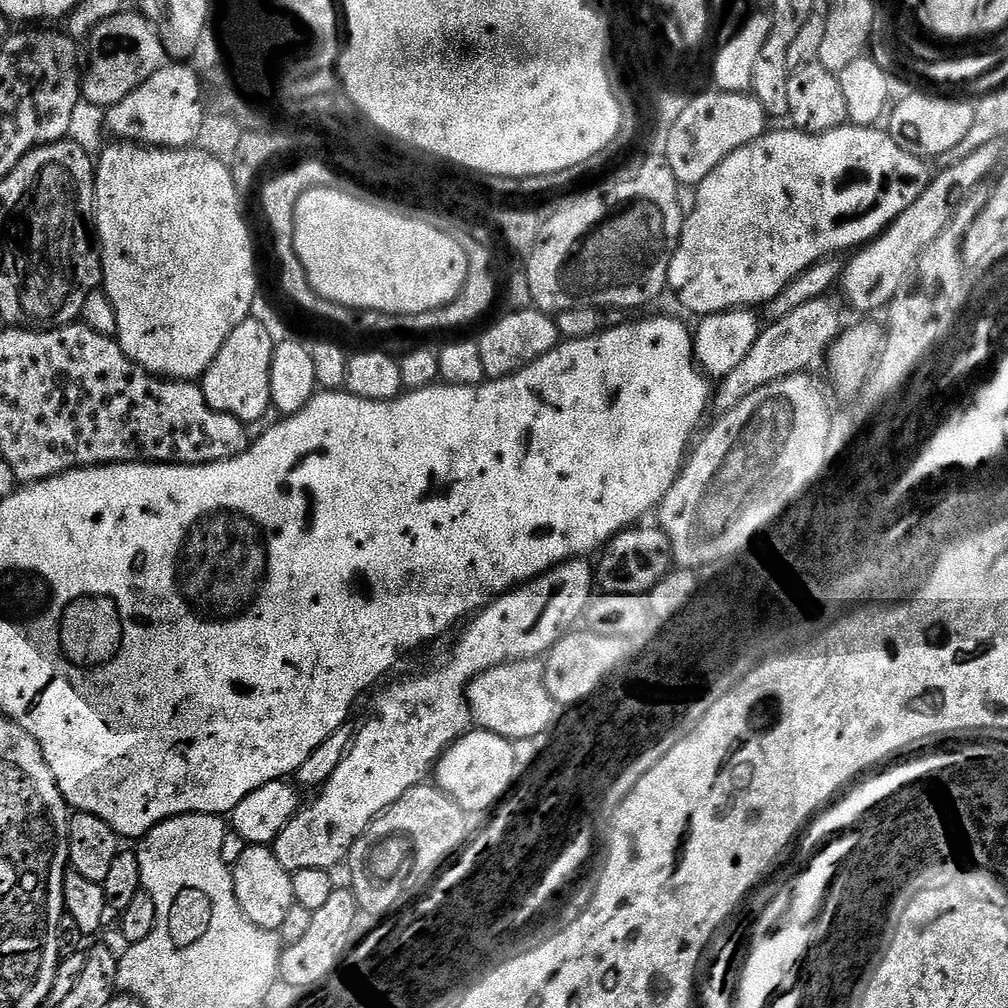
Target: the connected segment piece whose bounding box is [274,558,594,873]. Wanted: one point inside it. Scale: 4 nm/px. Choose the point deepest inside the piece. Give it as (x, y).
(416, 720)

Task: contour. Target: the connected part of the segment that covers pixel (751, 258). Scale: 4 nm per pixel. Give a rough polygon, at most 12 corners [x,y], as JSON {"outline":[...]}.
{"outline":[[880,126],[768,130],[697,187],[668,288],[759,309],[934,168]]}

